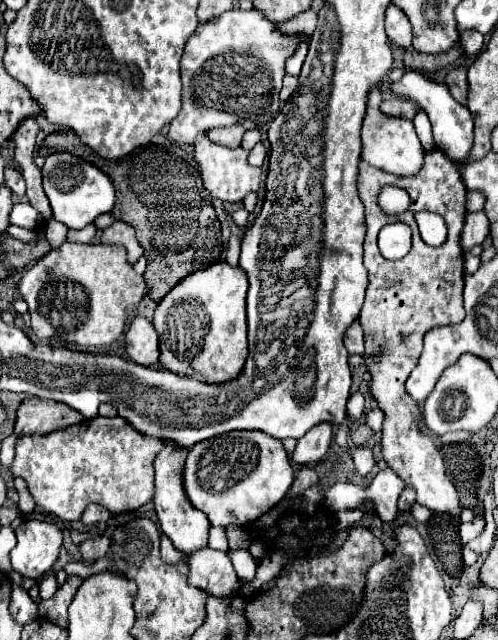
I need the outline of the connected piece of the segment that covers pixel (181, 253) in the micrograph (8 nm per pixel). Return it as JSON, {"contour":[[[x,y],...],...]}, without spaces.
{"contour":[[[68,130],[50,134],[44,140],[40,154],[50,156],[54,152],[72,152],[74,156],[92,162],[112,178],[116,186],[116,208],[112,216],[128,222],[136,230],[138,242],[148,258],[144,278],[152,300],[160,302],[184,276],[222,258],[224,246],[220,238],[220,222],[214,212],[212,196],[202,188],[202,180],[196,172],[192,146],[166,140],[166,146],[148,144],[122,160],[104,160]]]}

